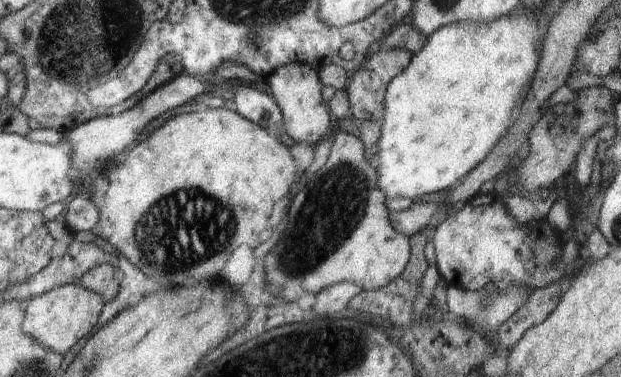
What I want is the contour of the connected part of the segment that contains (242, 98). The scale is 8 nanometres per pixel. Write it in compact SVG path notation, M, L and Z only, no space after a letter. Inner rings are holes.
M239 86L235 89L232 107L245 119L264 128L283 121L281 110L272 95L253 87Z

